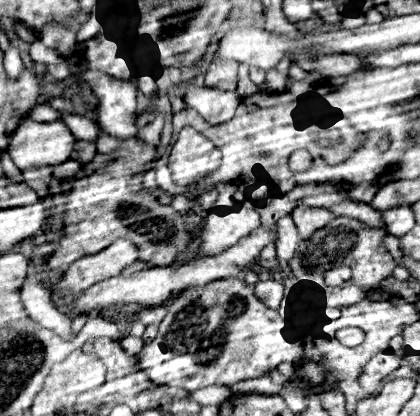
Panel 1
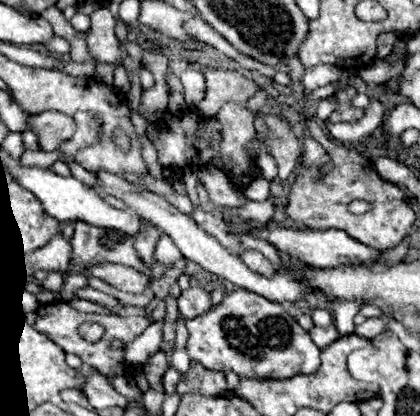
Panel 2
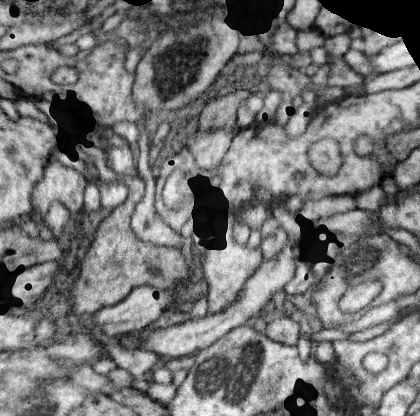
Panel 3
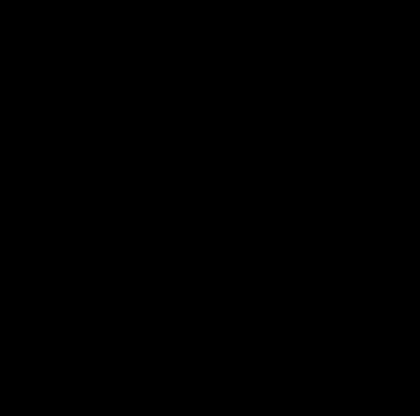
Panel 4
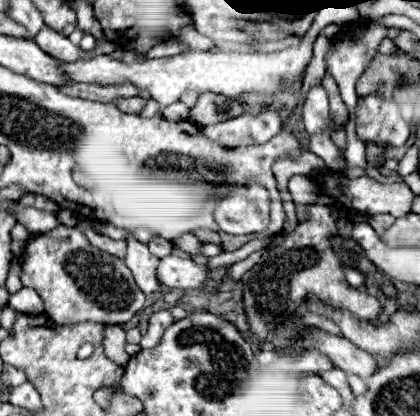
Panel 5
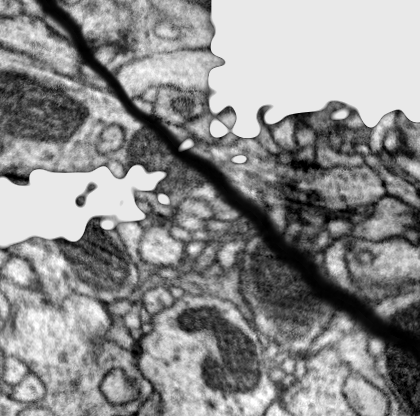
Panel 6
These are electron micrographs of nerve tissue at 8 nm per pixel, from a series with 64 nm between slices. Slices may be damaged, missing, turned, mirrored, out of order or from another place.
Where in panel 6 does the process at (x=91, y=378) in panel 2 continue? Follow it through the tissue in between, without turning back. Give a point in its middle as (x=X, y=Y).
(x=31, y=390)

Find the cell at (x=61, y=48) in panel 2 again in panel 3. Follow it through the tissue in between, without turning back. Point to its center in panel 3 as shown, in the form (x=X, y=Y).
(x=354, y=58)

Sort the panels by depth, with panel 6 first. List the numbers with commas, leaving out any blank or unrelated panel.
6, 5, 1, 3, 2

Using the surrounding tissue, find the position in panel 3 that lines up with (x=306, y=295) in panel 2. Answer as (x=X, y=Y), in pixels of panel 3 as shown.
(x=174, y=346)

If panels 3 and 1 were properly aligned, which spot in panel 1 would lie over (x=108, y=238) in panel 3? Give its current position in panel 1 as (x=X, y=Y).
(x=93, y=191)

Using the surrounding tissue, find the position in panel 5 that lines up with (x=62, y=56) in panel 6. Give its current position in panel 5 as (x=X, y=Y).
(x=65, y=75)

